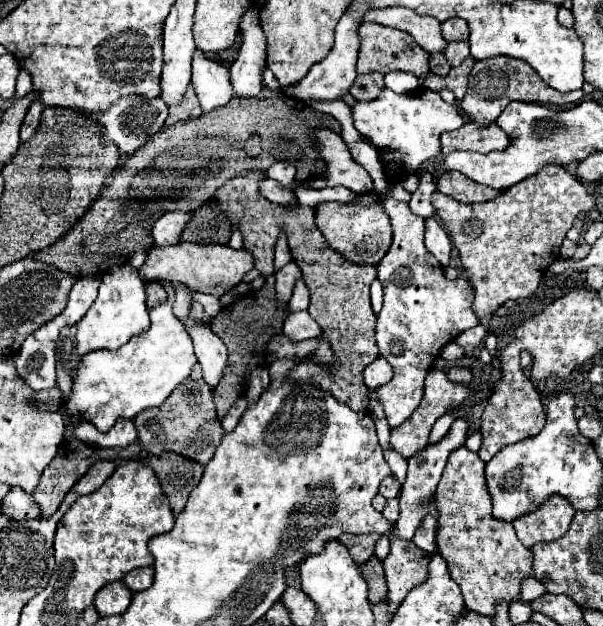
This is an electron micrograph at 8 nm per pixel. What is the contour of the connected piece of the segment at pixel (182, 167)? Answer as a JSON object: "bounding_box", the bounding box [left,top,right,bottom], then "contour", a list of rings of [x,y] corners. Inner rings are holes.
{"bounding_box":[33,86,339,278],"contour":[[[263,86],[261,94],[253,98],[235,98],[199,118],[177,122],[155,134],[125,162],[85,216],[53,246],[35,252],[33,258],[53,264],[75,278],[101,278],[111,266],[129,262],[127,258],[133,250],[149,250],[153,246],[151,226],[161,214],[171,210],[197,210],[217,188],[235,176],[243,176],[243,172],[265,172],[273,162],[287,160],[297,168],[297,178],[301,182],[323,174],[325,166],[311,148],[309,132],[313,128],[331,128],[339,132],[339,122],[329,114],[313,110],[305,102],[285,98],[281,90],[273,92]],[[253,134],[259,134],[263,140],[263,150],[255,158],[247,156],[243,150],[245,140]]]}

